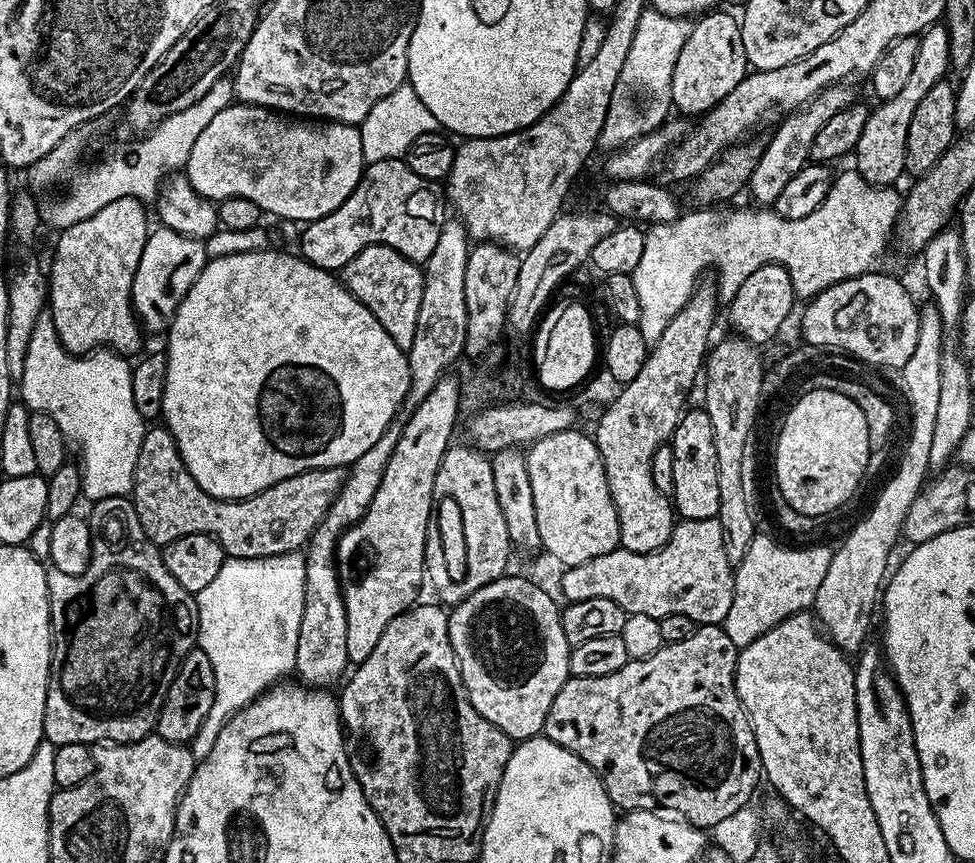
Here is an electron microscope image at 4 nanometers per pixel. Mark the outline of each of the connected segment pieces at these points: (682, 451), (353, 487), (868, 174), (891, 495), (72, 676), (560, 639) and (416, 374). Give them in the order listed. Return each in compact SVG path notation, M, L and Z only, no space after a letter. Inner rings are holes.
M689 407L672 431L670 447L674 458L674 490L670 493L680 520L715 520L718 514L718 462L714 454L714 430L703 407Z
M393 426L386 429L382 438L378 438L378 442L374 442L374 446L370 446L370 450L366 450L366 454L362 454L362 458L358 458L350 465L344 478L344 485L340 487L340 492L334 498L330 510L308 537L306 555L304 556L305 586L304 601L302 602L302 624L298 626L298 650L296 651L294 669L295 675L300 675L299 679L305 685L321 690L327 689L332 686L328 684L334 683L340 675L342 675L341 677L345 675L344 667L349 667L350 661L346 654L346 606L344 605L344 596L340 592L340 573L336 571L336 547L345 530L357 524L366 514L370 502L374 502L374 494L378 494L378 486L382 486L382 474L386 474L386 462L390 462L390 454L394 454L394 446L398 446L399 437L399 427Z
M937 22L919 37L918 62L914 62L914 70L910 79L894 98L881 100L871 109L866 118L866 127L862 130L862 138L858 138L858 146L854 153L855 171L868 184L892 186L899 176L905 175L904 159L906 158L906 134L910 134L910 120L914 118L914 110L918 110L918 102L926 98L926 90L945 79L950 72L950 38L943 23Z
M921 303L919 310L918 343L914 345L914 354L910 354L910 358L906 358L906 362L898 370L904 396L908 399L908 408L912 411L908 445L900 456L896 473L881 486L872 509L853 526L852 533L841 542L840 549L837 547L833 551L826 578L822 578L822 586L818 586L816 595L814 616L819 627L846 654L859 653L865 647L864 639L872 628L872 611L875 608L877 611L882 585L890 572L888 559L891 558L896 543L901 543L906 514L910 506L914 506L914 498L918 498L930 476L930 442L934 435L938 394L942 387L942 354L946 329L936 304Z
M128 496L102 498L95 501L91 507L92 509L86 512L86 519L90 526L90 542L92 543L88 569L81 575L72 575L63 574L62 570L58 570L52 565L47 567L48 601L52 615L52 661L48 675L46 710L44 711L44 740L57 746L61 744L95 746L105 742L129 744L155 733L155 735L166 738L166 742L187 745L189 742L195 741L196 736L200 733L202 722L206 722L206 714L210 714L210 706L214 706L214 694L216 693L214 666L210 666L210 658L206 658L204 651L197 646L196 597L193 593L173 590L169 587L164 553L153 540L146 538L146 534L142 530L142 522L138 522L138 514Z
M512 575L500 576L455 605L448 612L448 637L474 710L478 710L486 722L498 726L498 730L505 732L513 742L519 742L543 733L550 705L554 698L558 698L558 690L562 690L570 678L570 645L566 642L566 634L562 634L561 609L558 604L556 608L551 594L524 576Z
M449 219L438 234L438 246L434 254L423 261L424 285L422 286L422 306L418 306L418 326L414 330L414 342L406 350L410 366L410 386L407 403L419 404L436 383L446 375L448 368L459 356L465 355L466 326L466 262L470 237L459 219Z

